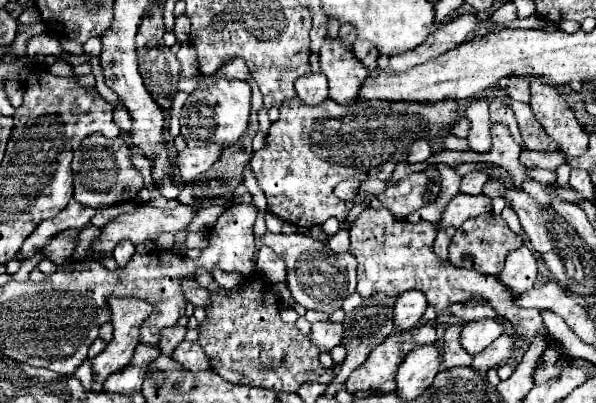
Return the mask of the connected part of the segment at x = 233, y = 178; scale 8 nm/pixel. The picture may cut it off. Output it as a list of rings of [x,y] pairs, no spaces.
[[[252,111],[252,119],[250,119],[250,125],[248,125],[248,131],[244,133],[244,137],[236,145],[224,149],[224,153],[222,153],[224,157],[220,157],[218,163],[214,163],[208,171],[204,171],[200,177],[196,177],[196,181],[188,181],[182,187],[178,201],[184,205],[190,205],[190,207],[196,207],[196,209],[208,207],[208,205],[224,205],[226,201],[232,201],[234,189],[242,183],[242,171],[250,161],[252,139],[256,133],[258,133],[258,115],[256,115],[256,111]]]

